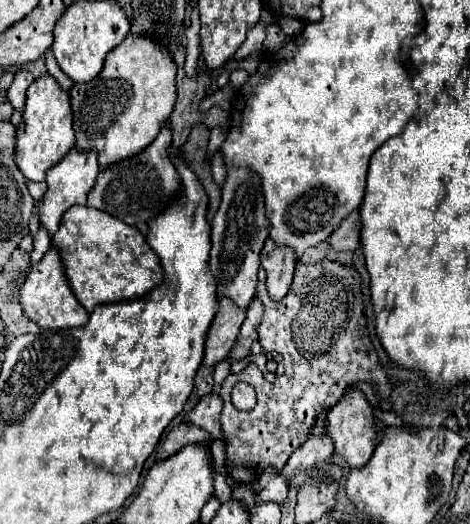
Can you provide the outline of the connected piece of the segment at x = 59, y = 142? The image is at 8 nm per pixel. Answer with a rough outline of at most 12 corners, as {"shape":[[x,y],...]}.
{"shape":[[52,75],[28,87],[16,163],[44,181],[72,147],[70,95]]}

